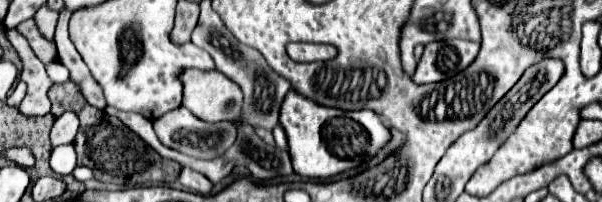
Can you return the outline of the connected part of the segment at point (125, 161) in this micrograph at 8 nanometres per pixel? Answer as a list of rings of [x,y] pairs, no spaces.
[[[71,80],[63,84],[55,84],[49,90],[49,100],[53,104],[51,114],[59,118],[65,110],[73,110],[79,116],[79,132],[75,136],[75,150],[77,150],[77,164],[87,166],[93,170],[93,178],[99,182],[109,182],[117,186],[149,186],[161,182],[173,182],[179,176],[179,164],[161,158],[153,148],[149,148],[135,132],[125,128],[115,116],[107,116],[105,112],[87,104],[81,96],[81,90],[71,84]]]

